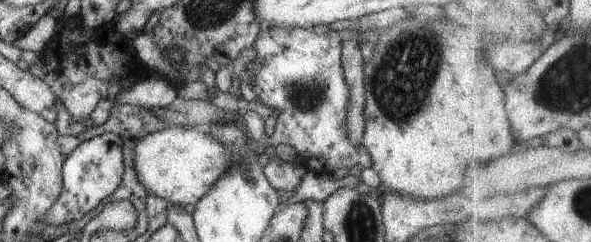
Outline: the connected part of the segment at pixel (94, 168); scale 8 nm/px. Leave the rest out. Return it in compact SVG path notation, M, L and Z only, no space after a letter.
M106 132L95 136L92 139L83 141L66 158L62 166L62 173L65 175L63 180L63 190L59 198L52 204L47 211L46 217L41 226L61 226L70 222L81 220L89 211L92 211L102 200L105 200L121 184L125 165L123 162L123 141L114 132Z

